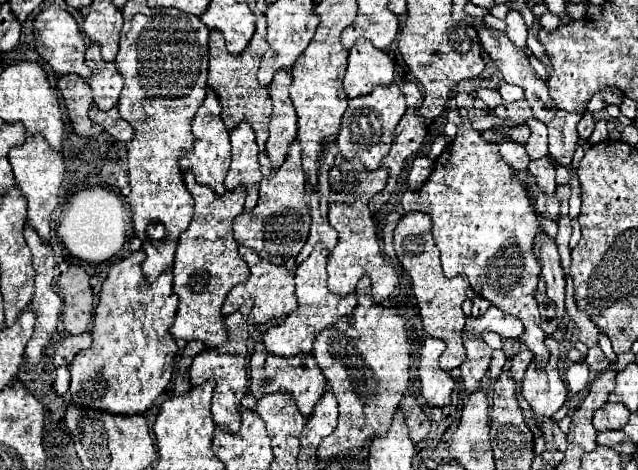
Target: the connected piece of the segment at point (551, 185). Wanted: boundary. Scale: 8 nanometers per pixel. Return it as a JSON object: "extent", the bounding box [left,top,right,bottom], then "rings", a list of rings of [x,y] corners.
{"extent":[529,155,555,195],"rings":[[[549,155],[543,157],[543,159],[531,161],[529,163],[529,173],[535,177],[537,187],[539,187],[541,193],[551,195],[555,191],[555,169],[549,161]]]}

